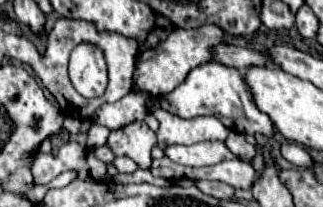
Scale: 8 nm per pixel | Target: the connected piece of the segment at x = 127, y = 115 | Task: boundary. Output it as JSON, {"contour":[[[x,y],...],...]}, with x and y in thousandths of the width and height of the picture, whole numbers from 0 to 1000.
{"contour":[[[402,440],[372,488],[322,498],[316,517],[303,517],[285,556],[285,585],[303,604],[322,604],[334,623],[372,623],[409,585],[446,575],[464,546],[458,536],[458,478],[464,469],[446,449]]]}

